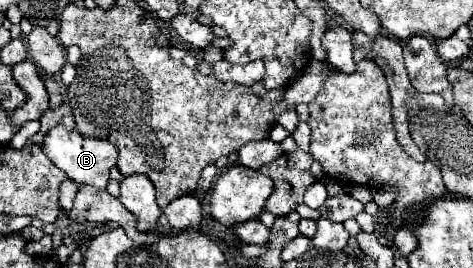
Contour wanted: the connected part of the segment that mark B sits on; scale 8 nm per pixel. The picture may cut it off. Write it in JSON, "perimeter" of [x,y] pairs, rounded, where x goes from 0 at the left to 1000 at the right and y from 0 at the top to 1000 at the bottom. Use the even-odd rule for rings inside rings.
{"perimeter":[[[121,459],[91,519],[87,541],[91,571],[129,631],[142,646],[146,668],[163,675],[163,683],[184,683],[197,690],[205,705],[222,705],[226,675],[230,675],[230,631],[243,616],[247,601],[247,556],[230,534],[230,526],[209,526],[197,511],[175,511],[167,489],[159,481],[137,481],[133,459]]]}

